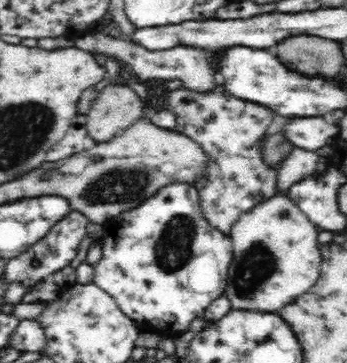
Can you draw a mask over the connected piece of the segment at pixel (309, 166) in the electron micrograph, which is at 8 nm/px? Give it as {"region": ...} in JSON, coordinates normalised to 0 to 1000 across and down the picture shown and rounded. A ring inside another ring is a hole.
{"region":[[[847,405],[839,421],[804,449],[804,482],[798,482],[798,532],[827,534],[836,510],[850,501],[908,482],[908,460],[919,449],[916,427],[902,416],[885,416],[865,405]]]}

